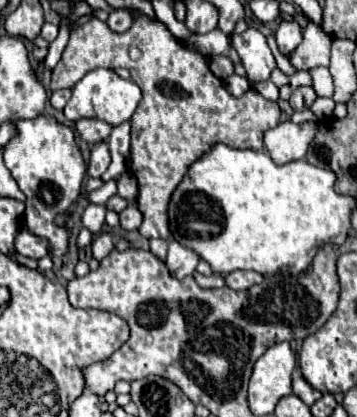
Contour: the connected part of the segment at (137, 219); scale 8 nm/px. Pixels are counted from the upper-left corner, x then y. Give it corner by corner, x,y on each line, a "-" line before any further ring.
130,204
124,212
120,212
120,226
124,230
136,230
140,224
142,224
142,214
134,204

